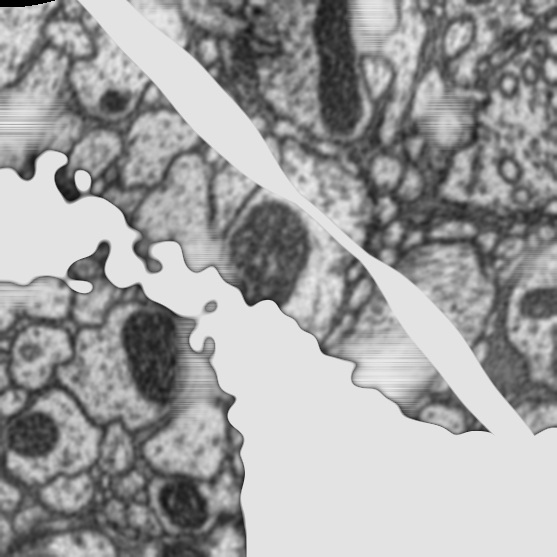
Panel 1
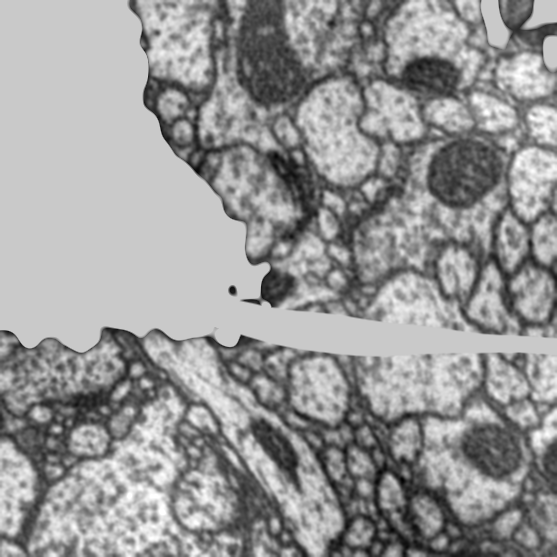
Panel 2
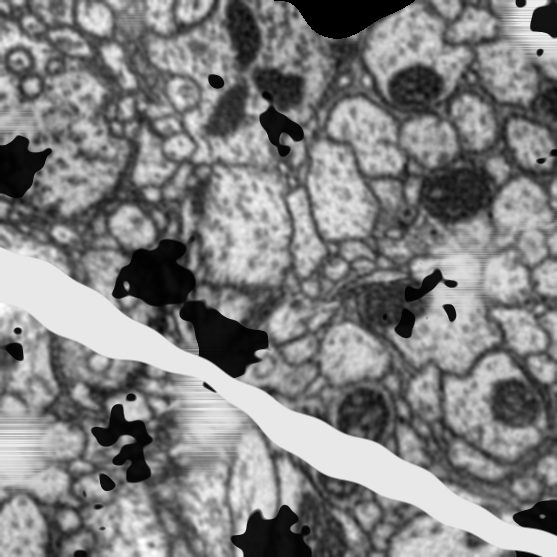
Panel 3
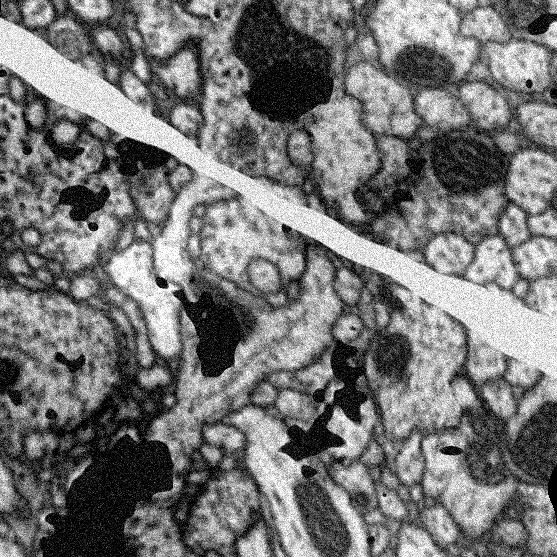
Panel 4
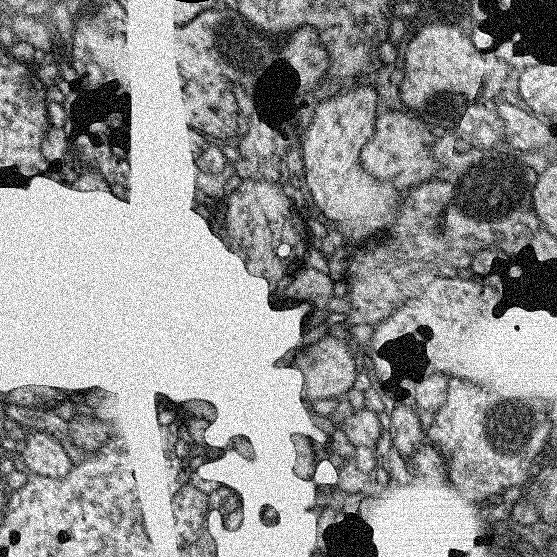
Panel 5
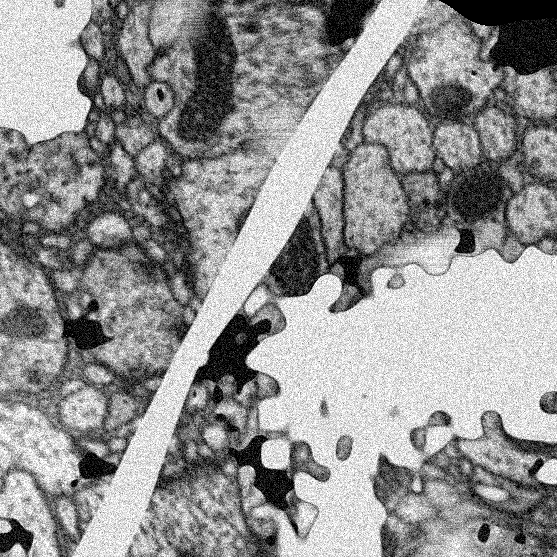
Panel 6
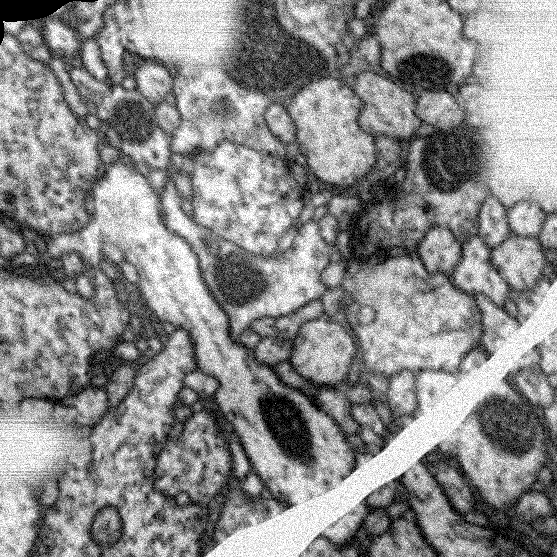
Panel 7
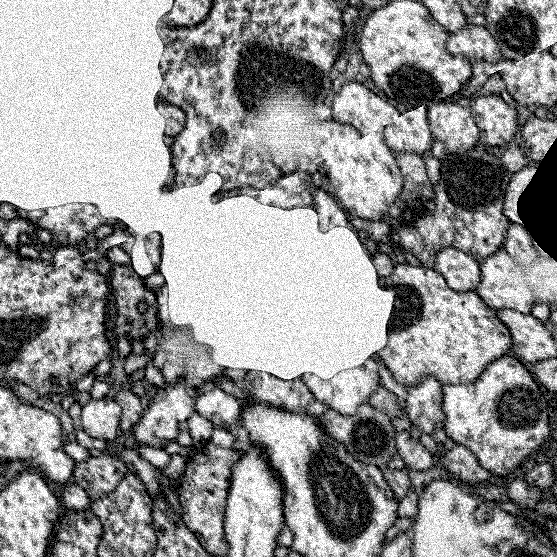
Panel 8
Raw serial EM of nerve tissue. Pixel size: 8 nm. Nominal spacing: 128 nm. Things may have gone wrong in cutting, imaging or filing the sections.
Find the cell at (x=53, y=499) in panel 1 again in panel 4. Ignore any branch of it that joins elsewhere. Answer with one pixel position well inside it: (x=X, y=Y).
(x=437, y=521)

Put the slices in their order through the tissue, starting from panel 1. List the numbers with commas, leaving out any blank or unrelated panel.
1, 6, 3, 8, 4, 7, 2, 5

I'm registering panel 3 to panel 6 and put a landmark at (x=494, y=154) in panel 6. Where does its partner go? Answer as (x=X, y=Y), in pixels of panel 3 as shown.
(x=474, y=143)

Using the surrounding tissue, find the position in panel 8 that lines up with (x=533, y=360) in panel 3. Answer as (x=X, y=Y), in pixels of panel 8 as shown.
(x=543, y=363)

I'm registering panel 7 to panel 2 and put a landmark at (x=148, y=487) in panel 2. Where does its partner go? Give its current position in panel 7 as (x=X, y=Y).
(x=137, y=458)

